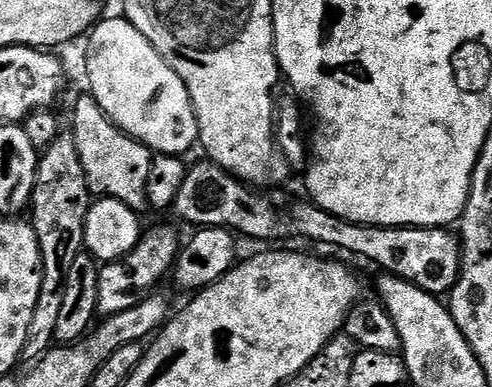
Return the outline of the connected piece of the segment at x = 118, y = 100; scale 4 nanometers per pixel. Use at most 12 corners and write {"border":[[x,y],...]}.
{"border":[[126,18],[87,44],[90,95],[152,153],[199,139],[185,82]]}

